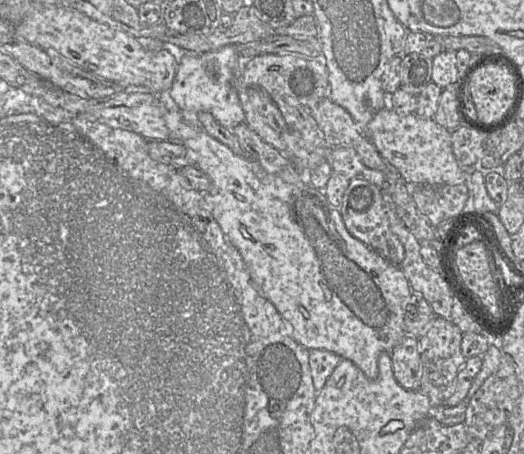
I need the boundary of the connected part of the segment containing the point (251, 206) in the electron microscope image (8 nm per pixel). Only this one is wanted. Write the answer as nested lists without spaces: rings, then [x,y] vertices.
[[[198,128],[195,137],[185,140],[183,146],[187,149],[191,162],[203,171],[210,179],[210,188],[204,194],[208,210],[220,225],[227,239],[236,247],[247,266],[252,281],[260,292],[275,306],[278,312],[289,324],[293,338],[306,349],[325,350],[337,354],[342,359],[351,361],[365,376],[374,380],[378,377],[378,359],[382,353],[390,352],[405,338],[404,317],[406,306],[415,295],[408,280],[399,265],[387,261],[379,253],[353,237],[346,229],[340,211],[336,208],[327,208],[324,192],[315,190],[303,183],[286,183],[279,176],[266,172],[259,164],[235,155],[232,150]]]

